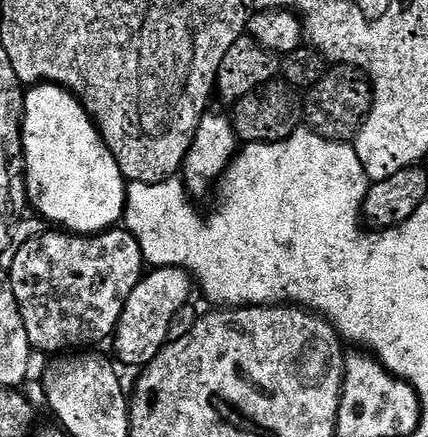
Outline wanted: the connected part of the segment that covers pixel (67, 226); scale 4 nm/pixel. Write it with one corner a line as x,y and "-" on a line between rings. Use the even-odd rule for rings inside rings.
41,83
33,85
24,94
24,126
22,127
22,139
24,140
24,181
28,185
28,204
33,210
37,209
48,221
53,221
53,226
63,227
67,232
77,235
91,235
93,233
103,233
105,229
111,229
121,224
124,216
124,204
128,190
122,171
114,159
114,155
108,149
106,142
100,138
100,131
92,121
92,116
80,104
76,94
68,89
63,89
61,85
49,85

